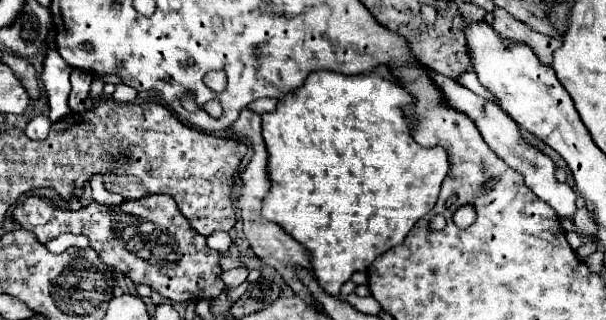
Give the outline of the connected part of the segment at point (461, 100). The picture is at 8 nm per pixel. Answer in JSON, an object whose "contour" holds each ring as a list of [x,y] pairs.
{"contour":[[[429,71],[429,75],[433,77],[433,81],[437,83],[437,87],[443,91],[445,95],[445,101],[447,105],[451,105],[453,109],[465,113],[467,117],[473,119],[473,123],[477,125],[477,129],[481,131],[481,137],[483,141],[515,171],[519,171],[523,177],[525,177],[525,185],[545,203],[549,203],[559,217],[573,217],[577,207],[575,207],[575,199],[577,199],[577,193],[573,193],[573,189],[567,185],[567,183],[559,183],[553,175],[555,171],[555,165],[551,161],[551,157],[547,157],[543,151],[539,151],[537,147],[529,145],[527,141],[523,141],[521,133],[519,133],[519,127],[517,123],[493,101],[485,101],[483,97],[471,93],[467,87],[463,87],[461,83],[441,75],[441,73],[435,73],[435,71]]]}

